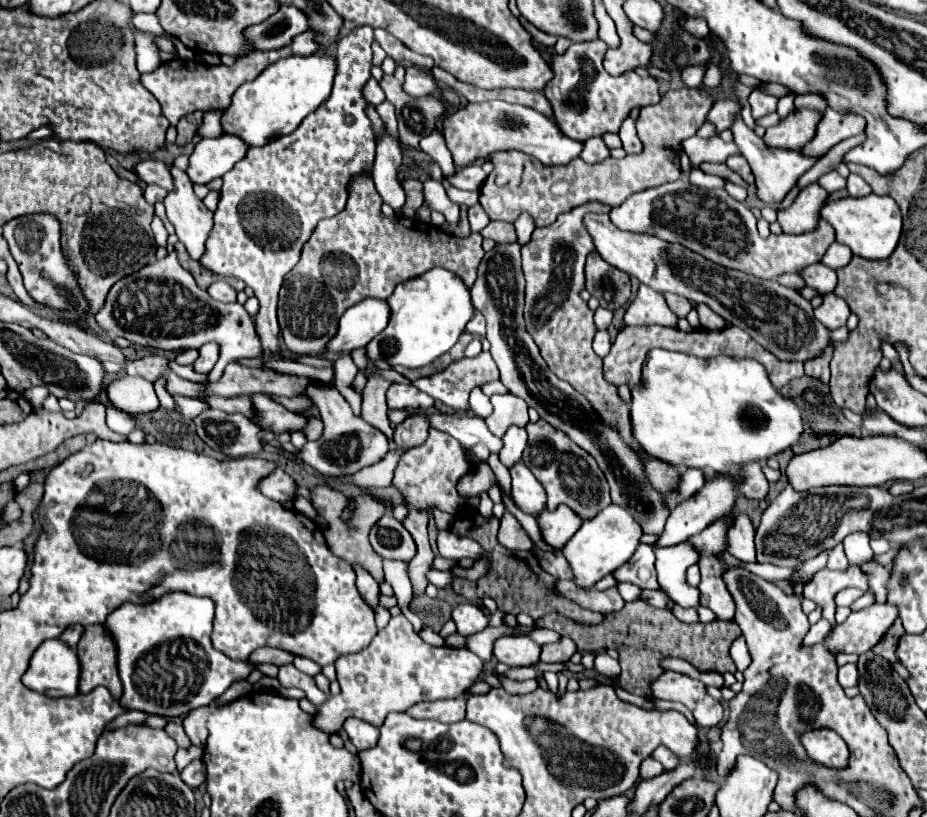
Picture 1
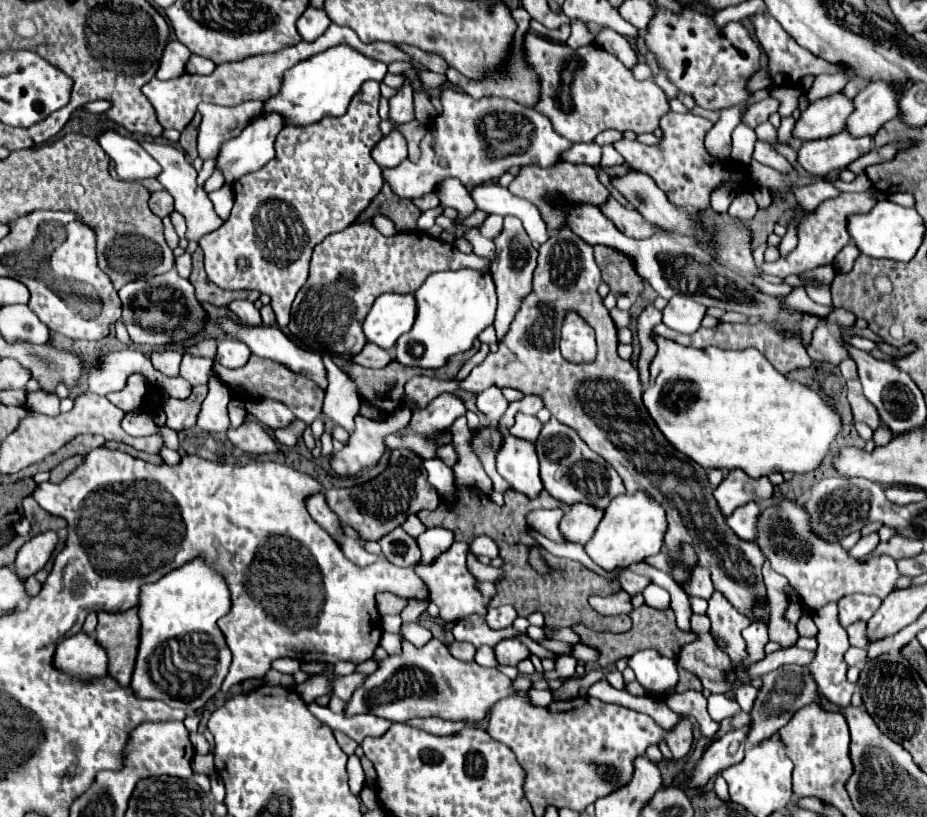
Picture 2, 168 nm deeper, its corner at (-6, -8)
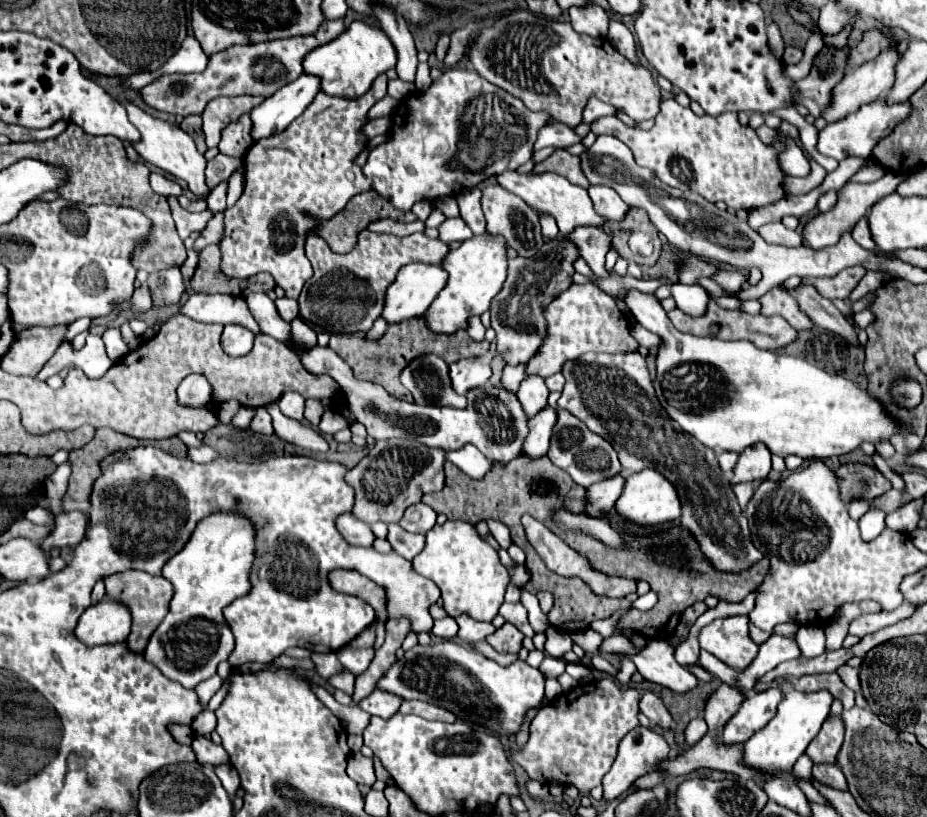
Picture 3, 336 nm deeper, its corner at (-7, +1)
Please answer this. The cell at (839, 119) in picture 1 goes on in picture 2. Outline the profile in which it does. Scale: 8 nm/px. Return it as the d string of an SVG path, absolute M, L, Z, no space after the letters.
M874 82L874 84L866 86L862 92L858 92L852 98L854 112L850 114L850 118L846 122L848 134L850 136L874 136L888 120L898 116L898 102L896 102L896 98L898 98L898 94L886 82Z

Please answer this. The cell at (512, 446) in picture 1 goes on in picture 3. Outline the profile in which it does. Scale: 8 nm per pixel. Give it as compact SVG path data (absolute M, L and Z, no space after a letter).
M539 375L525 377L517 391L517 397L529 417L537 415L547 405L547 395L549 395L549 389L545 385L545 379Z

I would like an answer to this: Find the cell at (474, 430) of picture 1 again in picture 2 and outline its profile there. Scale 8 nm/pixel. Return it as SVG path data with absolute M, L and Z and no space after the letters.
M504 434L502 446L496 454L496 466L500 476L528 498L534 500L544 490L538 476L538 456L534 444L514 438L512 434Z

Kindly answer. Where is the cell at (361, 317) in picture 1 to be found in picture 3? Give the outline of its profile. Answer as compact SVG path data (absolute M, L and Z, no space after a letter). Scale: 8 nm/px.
M409 263L399 273L393 285L387 289L383 317L387 323L399 323L421 315L429 309L439 289L447 283L447 271L441 263Z

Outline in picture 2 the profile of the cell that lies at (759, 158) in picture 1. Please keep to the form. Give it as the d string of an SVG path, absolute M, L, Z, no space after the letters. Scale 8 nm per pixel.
M842 130L832 138L804 142L798 150L798 164L814 176L824 176L834 168L852 164L856 158L870 152L872 146L872 138L852 138L846 130Z

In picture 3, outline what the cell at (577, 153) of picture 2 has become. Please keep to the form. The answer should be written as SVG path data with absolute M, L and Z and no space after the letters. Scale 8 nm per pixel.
M553 123L553 125L545 125L539 131L539 137L533 145L533 151L539 151L543 147L569 147L569 145L575 145L579 141L581 141L581 137L577 137L571 127Z

